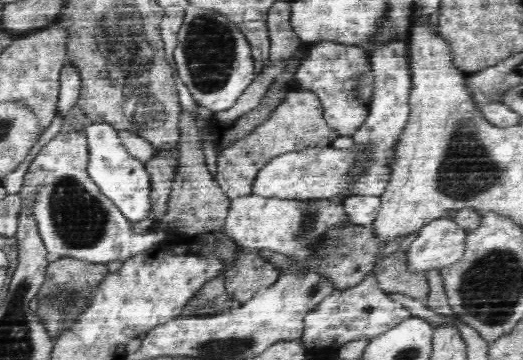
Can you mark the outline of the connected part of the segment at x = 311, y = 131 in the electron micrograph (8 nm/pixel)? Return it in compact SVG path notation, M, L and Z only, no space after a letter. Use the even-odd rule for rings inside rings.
M300 89L288 94L284 102L274 111L272 117L256 126L251 134L233 142L217 157L215 181L222 193L232 201L252 193L257 174L272 158L307 147L328 146L337 138L337 131L328 125L324 111L315 92Z

